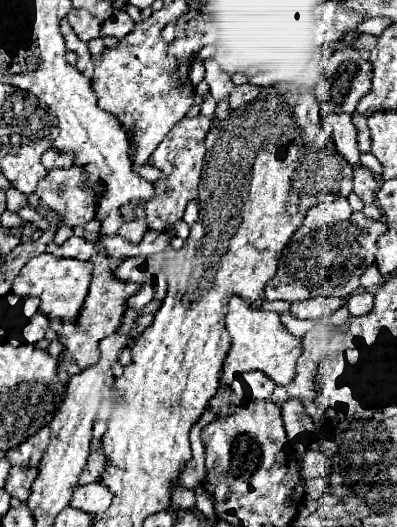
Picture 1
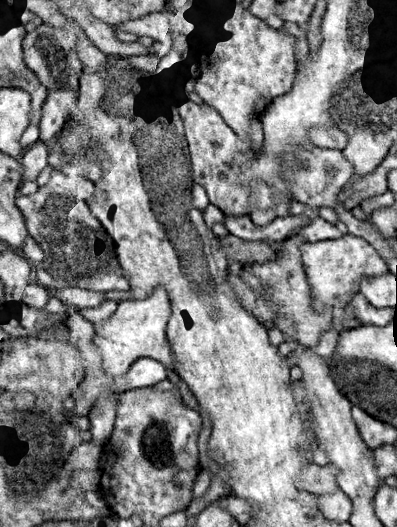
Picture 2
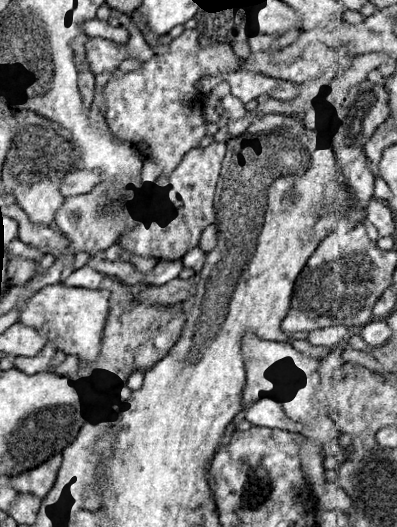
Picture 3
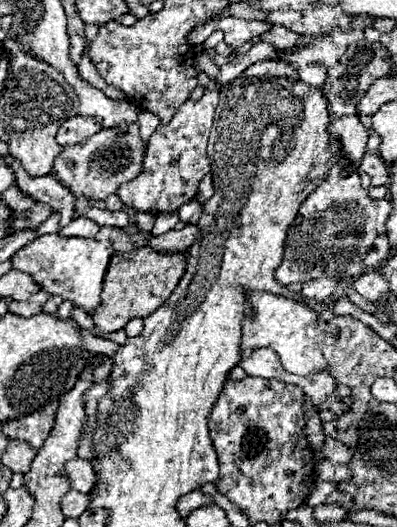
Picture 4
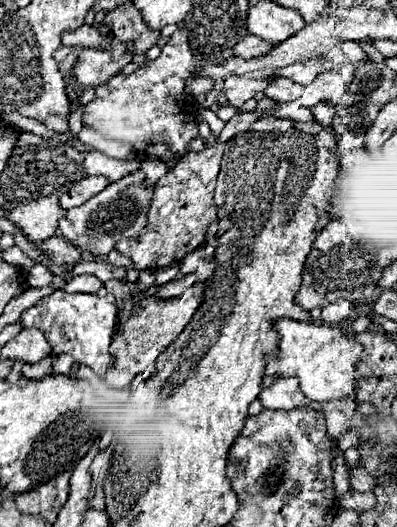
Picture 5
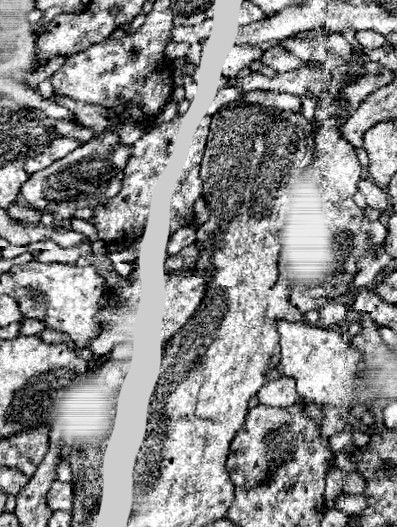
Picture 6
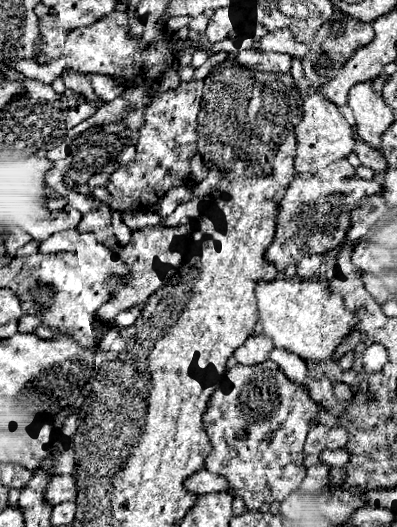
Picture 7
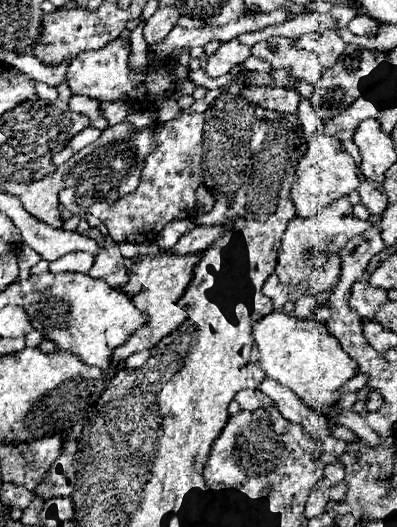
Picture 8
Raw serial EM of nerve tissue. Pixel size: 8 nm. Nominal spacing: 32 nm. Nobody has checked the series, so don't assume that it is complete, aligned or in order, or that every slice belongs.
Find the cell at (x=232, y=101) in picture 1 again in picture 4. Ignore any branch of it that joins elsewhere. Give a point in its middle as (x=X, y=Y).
(x=265, y=68)

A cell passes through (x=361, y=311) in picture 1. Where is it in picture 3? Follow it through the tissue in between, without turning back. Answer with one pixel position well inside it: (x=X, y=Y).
(x=377, y=333)

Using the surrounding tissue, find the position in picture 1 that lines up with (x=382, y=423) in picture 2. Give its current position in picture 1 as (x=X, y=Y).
(x=19, y=445)

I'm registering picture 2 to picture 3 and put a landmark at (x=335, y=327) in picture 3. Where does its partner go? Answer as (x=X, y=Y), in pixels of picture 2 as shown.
(x=74, y=289)

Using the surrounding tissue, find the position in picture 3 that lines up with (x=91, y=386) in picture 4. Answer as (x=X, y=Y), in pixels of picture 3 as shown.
(x=93, y=440)

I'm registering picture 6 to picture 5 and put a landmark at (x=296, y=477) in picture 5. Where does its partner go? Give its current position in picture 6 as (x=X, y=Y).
(x=291, y=471)

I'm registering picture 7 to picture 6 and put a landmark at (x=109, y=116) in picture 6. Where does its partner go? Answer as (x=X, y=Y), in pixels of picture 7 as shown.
(x=116, y=85)

